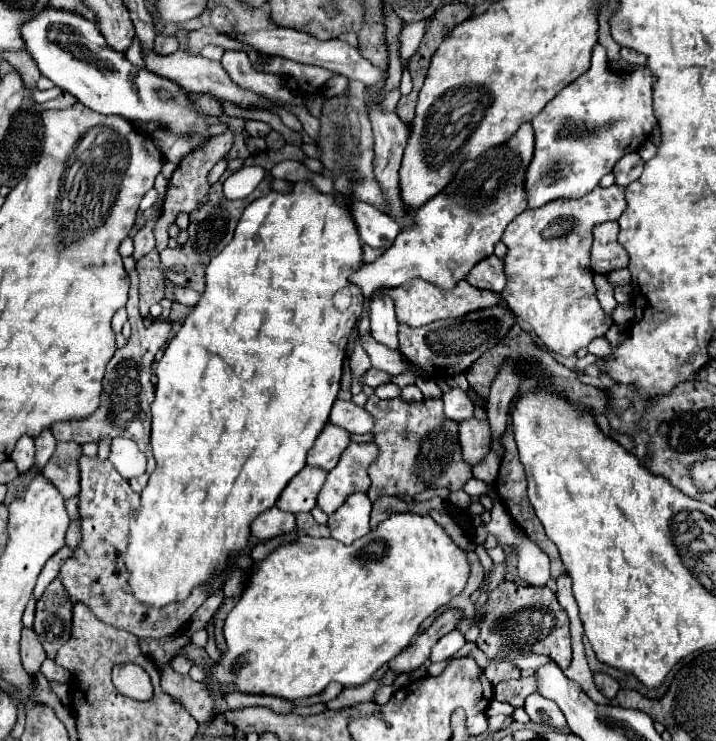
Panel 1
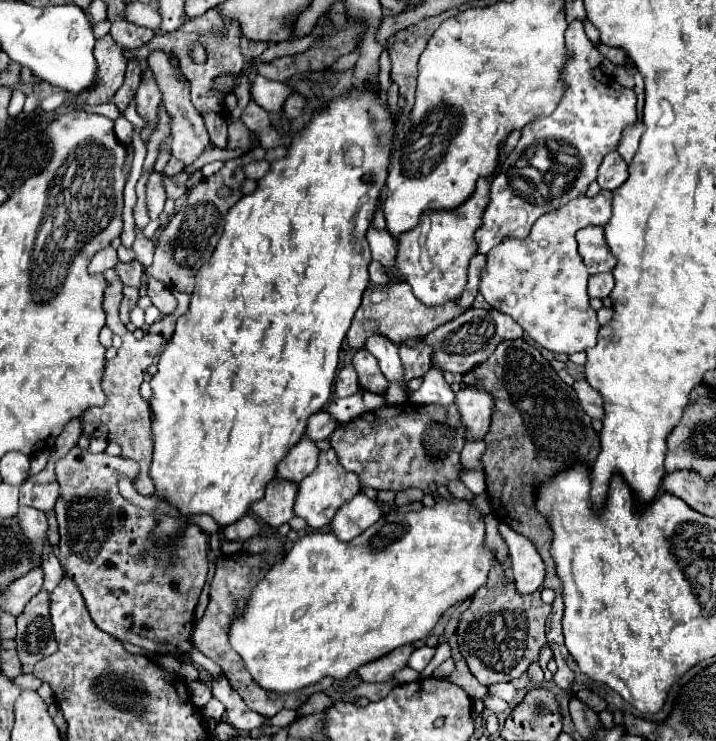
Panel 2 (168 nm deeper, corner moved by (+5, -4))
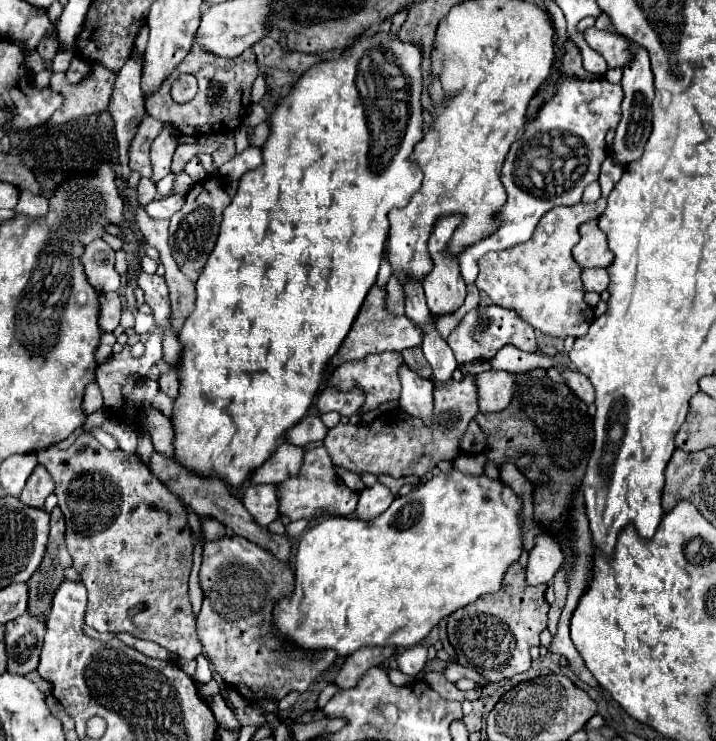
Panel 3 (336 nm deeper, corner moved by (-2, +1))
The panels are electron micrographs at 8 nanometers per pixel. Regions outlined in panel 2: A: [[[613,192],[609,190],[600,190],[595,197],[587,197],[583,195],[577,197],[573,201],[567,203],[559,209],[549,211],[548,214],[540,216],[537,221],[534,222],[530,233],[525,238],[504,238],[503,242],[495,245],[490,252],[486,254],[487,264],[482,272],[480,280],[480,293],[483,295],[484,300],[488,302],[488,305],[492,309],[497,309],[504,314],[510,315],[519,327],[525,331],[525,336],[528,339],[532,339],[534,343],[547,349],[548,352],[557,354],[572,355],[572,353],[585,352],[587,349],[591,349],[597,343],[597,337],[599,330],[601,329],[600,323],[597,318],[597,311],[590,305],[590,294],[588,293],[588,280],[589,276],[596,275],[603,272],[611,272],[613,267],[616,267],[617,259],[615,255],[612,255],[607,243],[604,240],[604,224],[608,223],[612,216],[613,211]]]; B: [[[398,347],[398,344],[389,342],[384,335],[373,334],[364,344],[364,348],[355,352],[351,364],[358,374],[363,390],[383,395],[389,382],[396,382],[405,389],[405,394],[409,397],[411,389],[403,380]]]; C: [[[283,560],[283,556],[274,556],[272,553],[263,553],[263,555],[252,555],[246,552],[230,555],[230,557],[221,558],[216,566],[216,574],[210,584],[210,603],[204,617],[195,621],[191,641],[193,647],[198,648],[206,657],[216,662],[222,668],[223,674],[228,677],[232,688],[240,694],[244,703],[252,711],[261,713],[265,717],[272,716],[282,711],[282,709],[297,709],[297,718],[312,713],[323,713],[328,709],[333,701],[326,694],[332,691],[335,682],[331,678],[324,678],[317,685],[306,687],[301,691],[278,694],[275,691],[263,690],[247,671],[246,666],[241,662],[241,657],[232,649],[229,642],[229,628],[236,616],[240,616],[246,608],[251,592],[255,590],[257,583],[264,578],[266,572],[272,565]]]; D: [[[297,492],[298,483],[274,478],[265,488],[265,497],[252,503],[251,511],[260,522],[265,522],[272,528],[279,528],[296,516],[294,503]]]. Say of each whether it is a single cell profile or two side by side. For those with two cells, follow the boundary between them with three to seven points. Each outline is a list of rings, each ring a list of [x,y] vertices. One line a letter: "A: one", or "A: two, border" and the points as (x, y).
A: two, border (602, 226), (596, 224), (584, 226), (574, 236), (580, 258), (589, 275)
B: two, border (364, 348), (377, 361), (379, 369), (388, 382)
C: two, border (325, 692), (322, 690), (313, 692), (296, 708)
D: one

